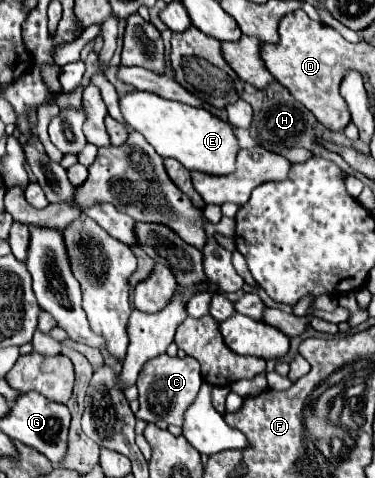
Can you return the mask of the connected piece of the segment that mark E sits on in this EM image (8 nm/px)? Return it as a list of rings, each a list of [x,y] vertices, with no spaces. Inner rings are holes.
[[[130,91],[120,95],[120,111],[126,123],[144,135],[144,139],[156,149],[160,157],[174,157],[188,171],[202,171],[208,175],[228,175],[234,171],[234,159],[238,153],[238,139],[234,127],[204,109],[186,107],[186,103],[168,101],[154,93]]]

